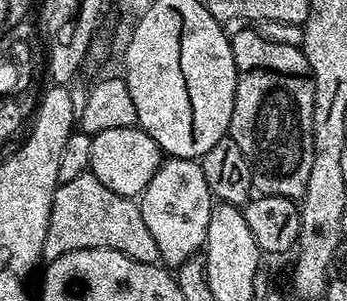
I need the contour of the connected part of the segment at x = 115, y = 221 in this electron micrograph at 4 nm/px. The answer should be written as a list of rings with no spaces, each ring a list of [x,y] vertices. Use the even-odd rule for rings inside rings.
[[[92,173],[81,174],[67,182],[59,182],[52,196],[52,212],[48,216],[48,236],[44,240],[42,258],[47,263],[84,248],[115,250],[132,260],[157,263],[159,261],[156,240],[144,224],[134,198],[112,192]]]

